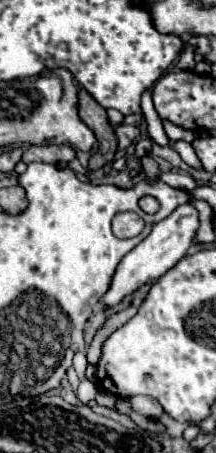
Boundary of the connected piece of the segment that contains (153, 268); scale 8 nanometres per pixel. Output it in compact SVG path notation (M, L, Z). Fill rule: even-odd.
M189 204L177 208L171 216L167 216L165 220L157 222L151 230L151 234L141 242L137 244L117 266L115 274L113 274L113 280L111 280L111 286L109 290L103 294L101 298L101 304L105 308L113 308L117 306L125 296L131 296L133 292L137 292L141 286L149 284L149 282L155 282L159 280L167 270L171 270L187 252L187 248L191 246L193 242L193 236L197 232L197 210Z

